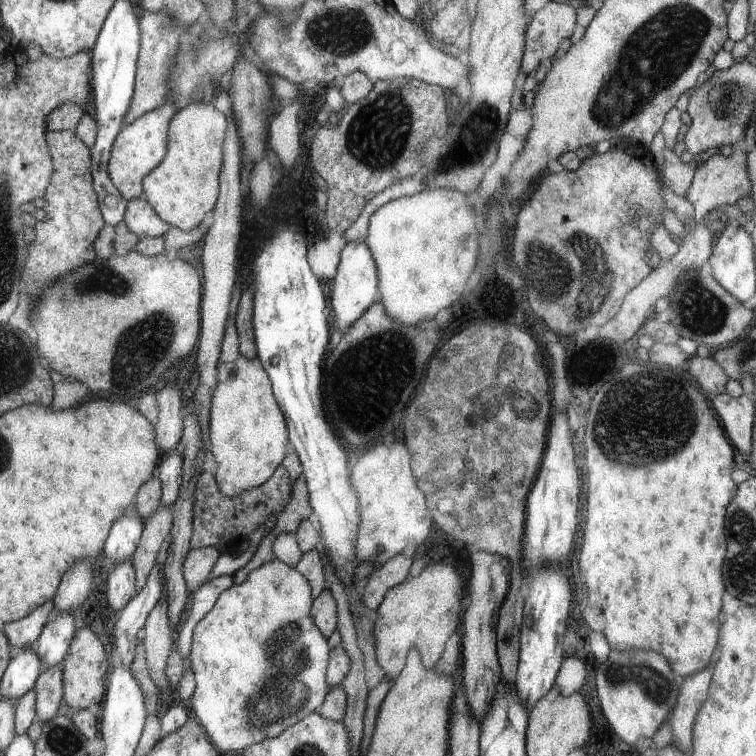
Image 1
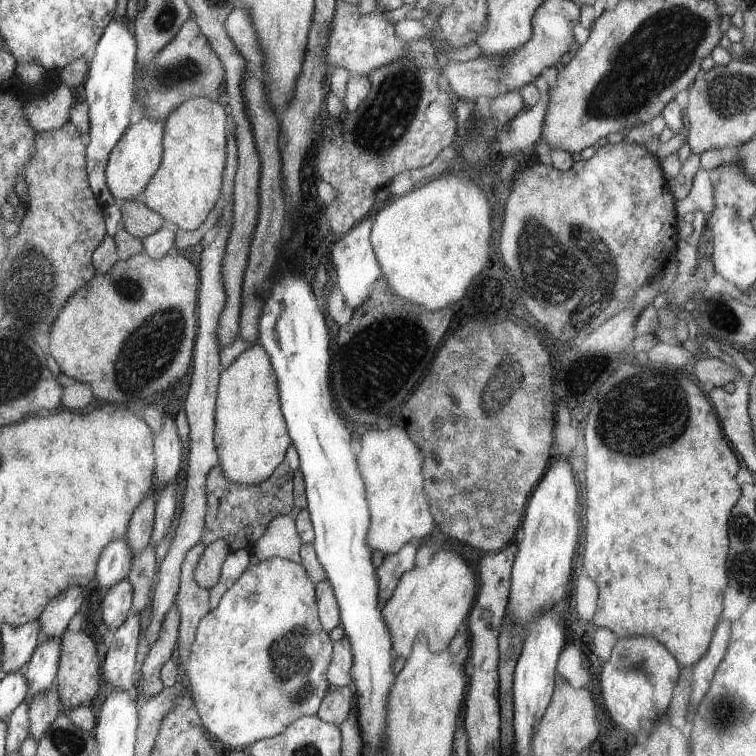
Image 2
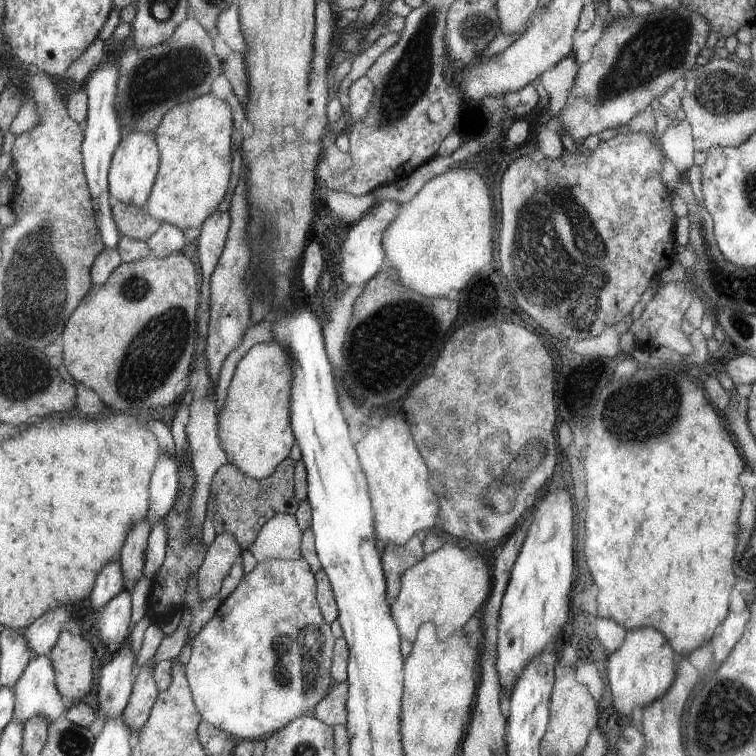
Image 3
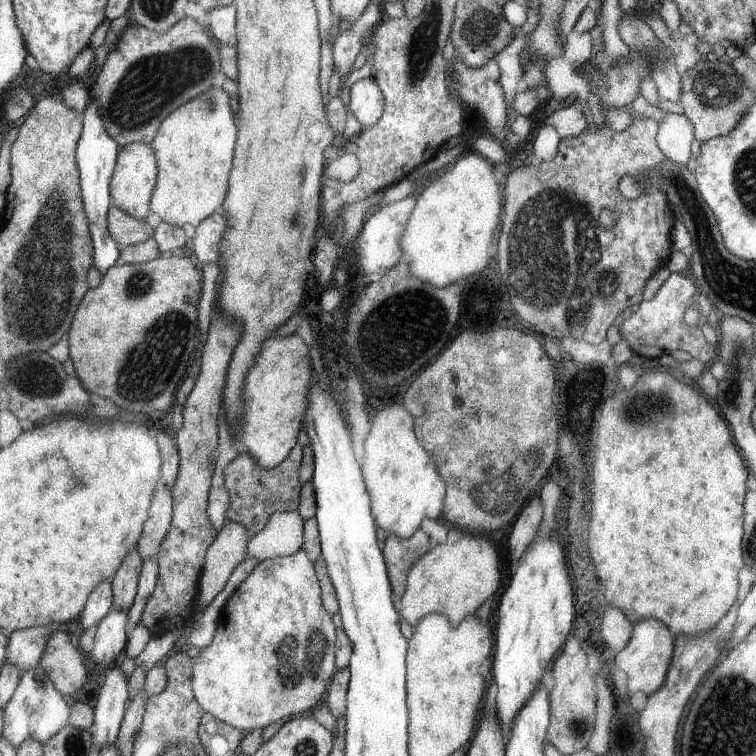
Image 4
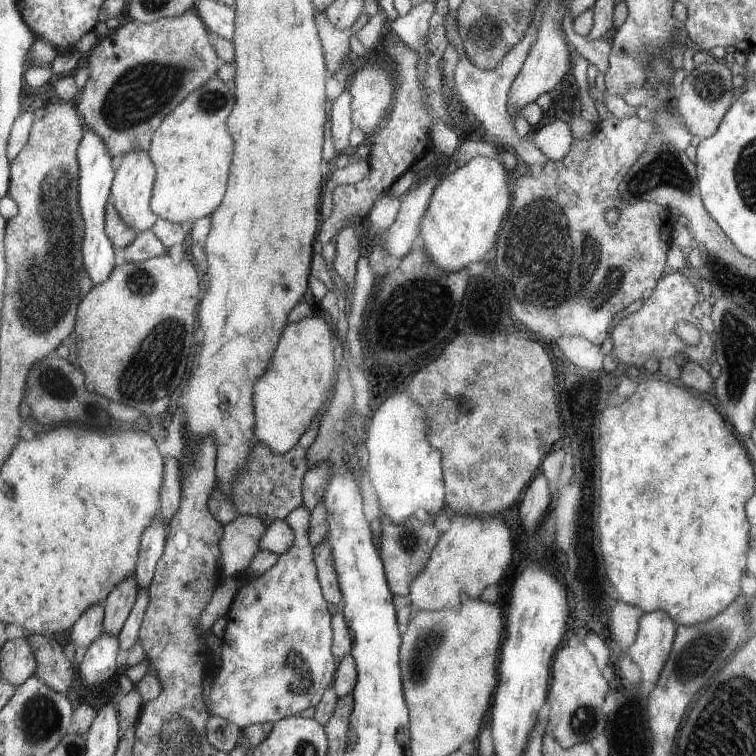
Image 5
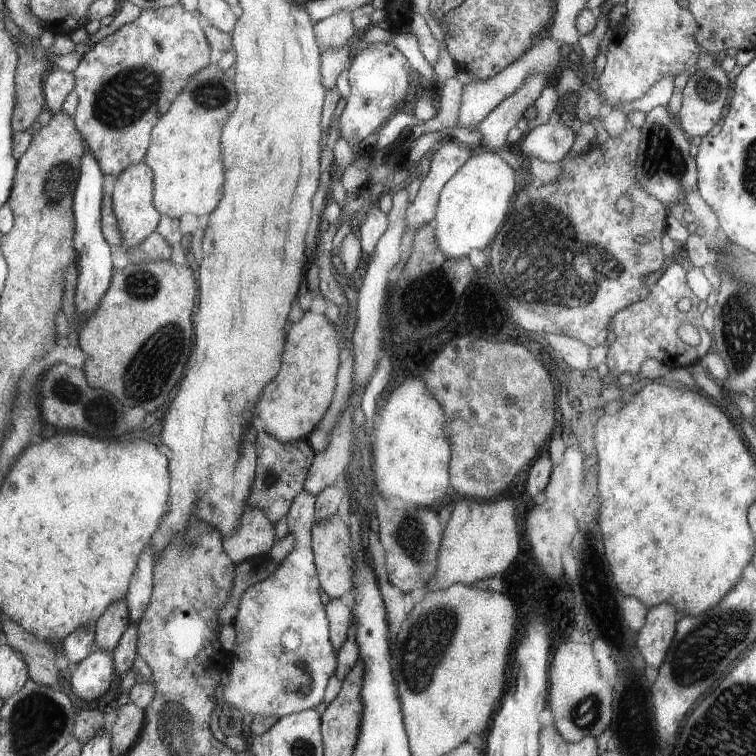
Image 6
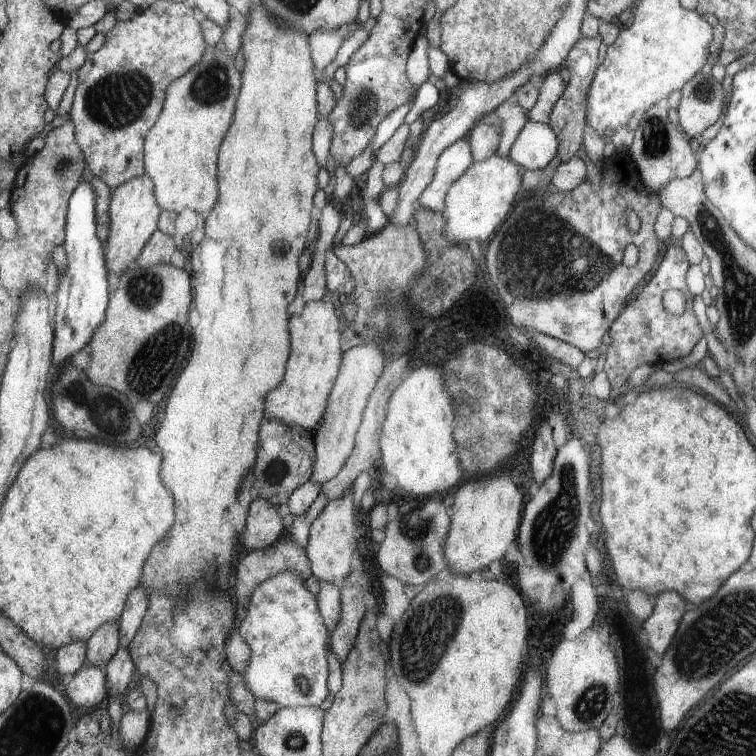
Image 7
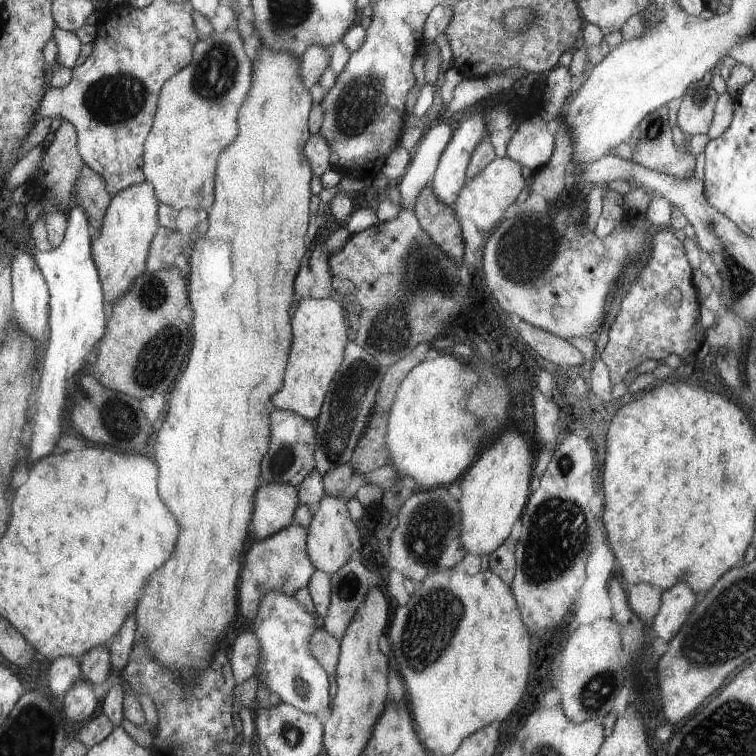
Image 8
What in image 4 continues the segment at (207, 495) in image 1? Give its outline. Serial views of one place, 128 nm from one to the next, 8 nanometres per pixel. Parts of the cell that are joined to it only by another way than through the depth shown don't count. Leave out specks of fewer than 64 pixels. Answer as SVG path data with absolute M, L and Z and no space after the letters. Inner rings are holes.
M296 446L291 453L274 469L265 469L246 450L229 462L224 469L225 487L229 492L230 506L227 510L228 522L234 521L247 527L247 534L253 537L266 526L275 512L297 511L299 497L302 496L303 483L299 479L299 470L303 464L303 448Z

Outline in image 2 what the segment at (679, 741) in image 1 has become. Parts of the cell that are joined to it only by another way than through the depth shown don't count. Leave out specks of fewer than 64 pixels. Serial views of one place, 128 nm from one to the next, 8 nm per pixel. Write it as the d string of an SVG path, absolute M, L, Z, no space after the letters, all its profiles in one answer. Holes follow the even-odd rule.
M728 619L720 622L707 654L692 666L692 686L688 704L690 711L696 709L700 699L708 692L718 665L725 659L731 635L731 622L733 621Z

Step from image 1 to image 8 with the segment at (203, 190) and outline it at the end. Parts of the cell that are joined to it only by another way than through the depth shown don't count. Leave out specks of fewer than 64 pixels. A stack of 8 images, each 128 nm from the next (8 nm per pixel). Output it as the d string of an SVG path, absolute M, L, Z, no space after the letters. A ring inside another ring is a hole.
M238 29L212 31L196 42L193 54L192 62L164 84L164 94L160 94L160 114L154 117L143 154L145 180L153 186L160 203L173 206L179 211L186 206L196 210L209 210L214 205L216 162L222 150L230 146L238 136L238 108L250 93L250 82L253 81L252 64L244 54Z

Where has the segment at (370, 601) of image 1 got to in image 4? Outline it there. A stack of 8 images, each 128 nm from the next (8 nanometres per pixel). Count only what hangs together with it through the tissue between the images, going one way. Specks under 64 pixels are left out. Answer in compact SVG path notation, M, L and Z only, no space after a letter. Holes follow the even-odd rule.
M421 528L409 539L400 538L394 533L384 536L383 551L387 558L388 574L391 575L392 586L398 598L406 592L407 574L412 565L429 551L430 546L430 537Z

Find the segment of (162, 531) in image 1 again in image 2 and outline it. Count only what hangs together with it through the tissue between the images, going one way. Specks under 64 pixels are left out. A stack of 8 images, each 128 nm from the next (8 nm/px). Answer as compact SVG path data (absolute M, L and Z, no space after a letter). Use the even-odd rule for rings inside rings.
M150 542L133 558L131 571L127 576L135 586L135 602L131 614L139 614L149 602L152 576L156 574L156 546Z

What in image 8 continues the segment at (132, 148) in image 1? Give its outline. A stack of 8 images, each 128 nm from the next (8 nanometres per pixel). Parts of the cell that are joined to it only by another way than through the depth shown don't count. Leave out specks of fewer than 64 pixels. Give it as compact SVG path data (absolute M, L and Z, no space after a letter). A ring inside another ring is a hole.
M146 181L116 193L108 205L101 229L99 230L100 234L98 234L94 242L94 259L101 276L103 293L106 296L106 300L109 301L110 309L112 309L112 304L119 298L122 298L128 292L128 289L131 289L131 284L136 278L147 270L147 256L150 252L151 242L154 240L155 234L160 227L159 203L159 197L154 192L153 186Z

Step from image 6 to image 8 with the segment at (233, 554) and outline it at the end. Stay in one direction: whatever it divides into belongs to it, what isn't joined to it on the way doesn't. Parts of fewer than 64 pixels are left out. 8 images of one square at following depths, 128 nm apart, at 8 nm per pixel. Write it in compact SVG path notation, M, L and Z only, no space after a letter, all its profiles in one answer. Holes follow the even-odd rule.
M264 482L259 493L255 494L255 517L252 518L251 529L254 540L271 537L279 530L286 529L294 523L294 513L299 505L299 488L279 482Z

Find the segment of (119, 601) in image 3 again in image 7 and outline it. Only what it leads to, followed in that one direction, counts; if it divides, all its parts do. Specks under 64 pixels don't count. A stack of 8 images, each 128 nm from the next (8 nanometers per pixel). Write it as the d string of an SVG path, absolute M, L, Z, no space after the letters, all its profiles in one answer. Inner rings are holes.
M86 663L75 674L67 690L76 707L94 708L109 694L107 676L104 676L100 667Z

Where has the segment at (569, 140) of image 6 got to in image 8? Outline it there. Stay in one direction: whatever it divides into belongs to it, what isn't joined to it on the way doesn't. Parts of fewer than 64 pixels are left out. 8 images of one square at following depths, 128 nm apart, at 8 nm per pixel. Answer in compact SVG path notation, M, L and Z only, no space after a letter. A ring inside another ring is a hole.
M538 114L529 116L528 119L524 119L519 122L518 128L512 135L510 142L507 146L507 156L512 160L519 162L524 168L530 168L532 172L536 172L538 169L545 167L554 152L555 147L555 124L552 122L546 122L540 118Z

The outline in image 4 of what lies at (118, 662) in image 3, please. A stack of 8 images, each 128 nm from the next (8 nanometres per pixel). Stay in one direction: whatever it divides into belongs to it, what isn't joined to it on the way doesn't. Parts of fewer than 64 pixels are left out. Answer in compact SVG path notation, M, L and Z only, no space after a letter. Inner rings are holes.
M114 664L106 668L95 708L95 725L91 730L93 747L98 752L106 745L115 744L128 707L128 691L128 681L120 672L120 666Z

